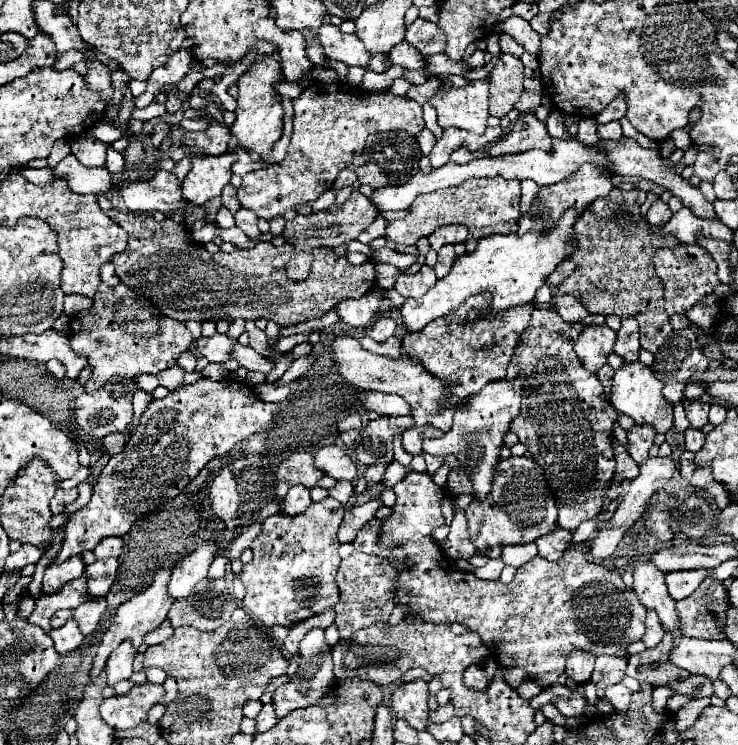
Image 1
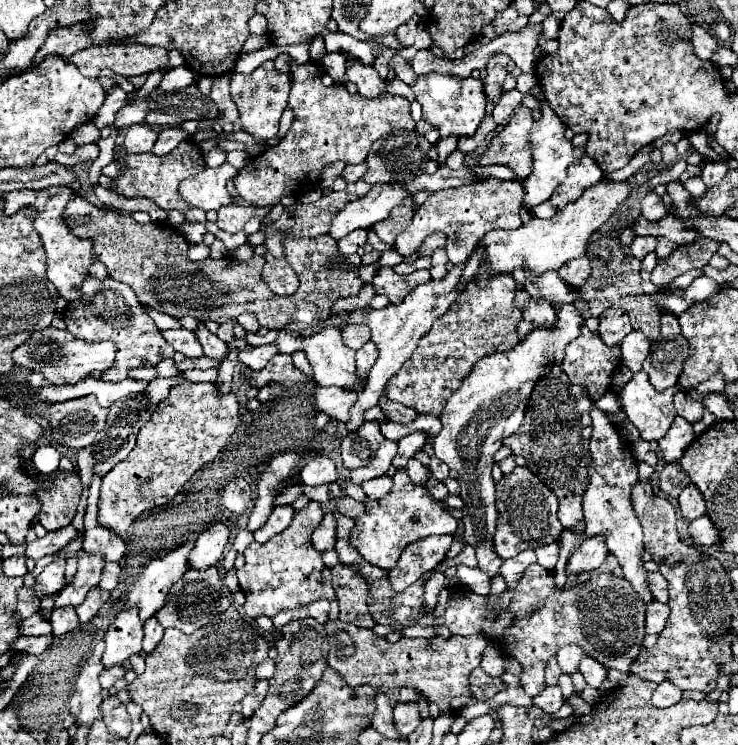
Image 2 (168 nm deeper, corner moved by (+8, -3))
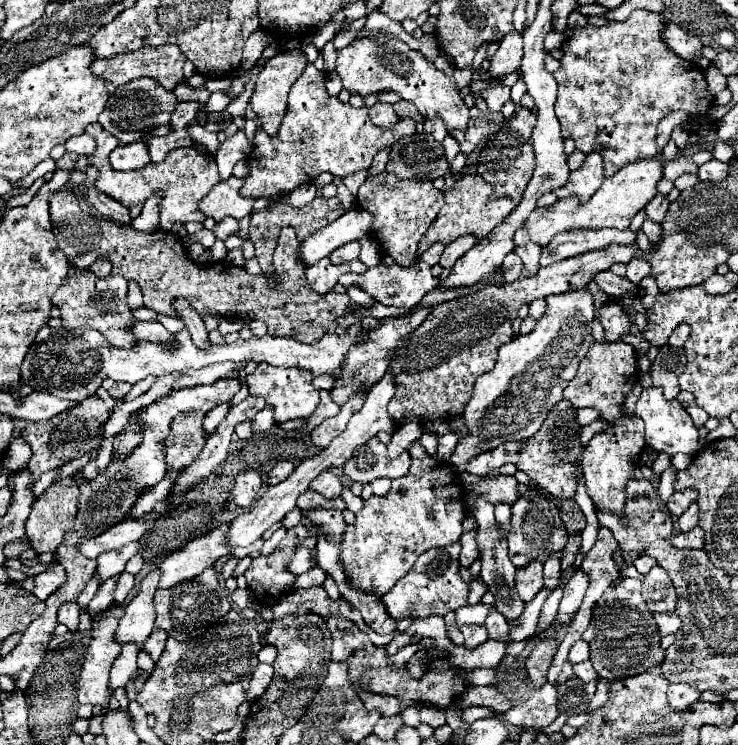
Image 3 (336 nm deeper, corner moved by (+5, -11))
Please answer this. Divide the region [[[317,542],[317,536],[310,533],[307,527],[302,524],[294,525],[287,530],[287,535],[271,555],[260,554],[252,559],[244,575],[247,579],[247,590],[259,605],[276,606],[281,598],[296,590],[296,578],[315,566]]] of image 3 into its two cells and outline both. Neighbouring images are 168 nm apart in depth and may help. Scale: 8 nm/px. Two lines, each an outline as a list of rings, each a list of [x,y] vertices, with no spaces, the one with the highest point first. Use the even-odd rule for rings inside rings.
[[[294,525],[294,527],[287,530],[287,535],[280,541],[277,549],[271,555],[264,556],[260,554],[255,559],[252,559],[251,565],[244,575],[245,579],[247,579],[247,590],[252,593],[252,597],[259,605],[276,606],[281,601],[281,598],[296,590],[295,584],[298,576],[290,570],[290,564],[291,560],[294,559],[295,550],[310,534],[310,531],[304,525]]]
[[[311,533],[295,550],[294,559],[291,560],[290,570],[295,575],[300,576],[306,571],[310,571],[315,566],[315,552],[317,545],[317,536]]]

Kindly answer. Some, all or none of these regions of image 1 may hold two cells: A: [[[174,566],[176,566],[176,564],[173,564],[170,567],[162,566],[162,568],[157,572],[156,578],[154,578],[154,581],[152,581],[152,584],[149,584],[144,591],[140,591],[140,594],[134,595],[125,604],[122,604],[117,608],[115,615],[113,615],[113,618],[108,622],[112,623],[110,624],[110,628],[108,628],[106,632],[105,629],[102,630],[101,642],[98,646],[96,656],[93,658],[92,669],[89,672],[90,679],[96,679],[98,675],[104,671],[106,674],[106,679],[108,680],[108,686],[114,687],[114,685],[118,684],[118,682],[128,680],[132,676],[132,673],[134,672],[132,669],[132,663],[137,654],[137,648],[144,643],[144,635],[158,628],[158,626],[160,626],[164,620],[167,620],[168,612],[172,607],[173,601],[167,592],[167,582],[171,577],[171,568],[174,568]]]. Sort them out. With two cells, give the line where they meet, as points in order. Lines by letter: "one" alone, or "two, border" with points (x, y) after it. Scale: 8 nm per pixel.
A: two, border (136, 649), (127, 641), (123, 641), (109, 654), (105, 660), (103, 670)

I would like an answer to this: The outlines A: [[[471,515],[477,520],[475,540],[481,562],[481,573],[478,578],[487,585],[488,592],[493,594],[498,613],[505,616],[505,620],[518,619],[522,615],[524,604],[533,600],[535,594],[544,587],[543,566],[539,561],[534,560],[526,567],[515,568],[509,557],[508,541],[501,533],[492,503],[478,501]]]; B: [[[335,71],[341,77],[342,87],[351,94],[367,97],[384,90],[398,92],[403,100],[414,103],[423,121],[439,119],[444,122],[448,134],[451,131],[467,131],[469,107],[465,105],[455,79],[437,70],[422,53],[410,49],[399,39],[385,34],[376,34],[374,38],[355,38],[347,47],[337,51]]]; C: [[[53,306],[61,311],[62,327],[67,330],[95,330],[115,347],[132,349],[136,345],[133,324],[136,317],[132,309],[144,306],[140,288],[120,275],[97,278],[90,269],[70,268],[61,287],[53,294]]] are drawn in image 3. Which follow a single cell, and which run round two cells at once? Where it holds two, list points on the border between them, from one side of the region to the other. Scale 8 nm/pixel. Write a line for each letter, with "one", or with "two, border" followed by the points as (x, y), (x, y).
A: two, border (517, 568), (513, 578), (514, 589), (516, 595), (524, 603)
B: one
C: two, border (128, 282), (126, 302), (132, 308)

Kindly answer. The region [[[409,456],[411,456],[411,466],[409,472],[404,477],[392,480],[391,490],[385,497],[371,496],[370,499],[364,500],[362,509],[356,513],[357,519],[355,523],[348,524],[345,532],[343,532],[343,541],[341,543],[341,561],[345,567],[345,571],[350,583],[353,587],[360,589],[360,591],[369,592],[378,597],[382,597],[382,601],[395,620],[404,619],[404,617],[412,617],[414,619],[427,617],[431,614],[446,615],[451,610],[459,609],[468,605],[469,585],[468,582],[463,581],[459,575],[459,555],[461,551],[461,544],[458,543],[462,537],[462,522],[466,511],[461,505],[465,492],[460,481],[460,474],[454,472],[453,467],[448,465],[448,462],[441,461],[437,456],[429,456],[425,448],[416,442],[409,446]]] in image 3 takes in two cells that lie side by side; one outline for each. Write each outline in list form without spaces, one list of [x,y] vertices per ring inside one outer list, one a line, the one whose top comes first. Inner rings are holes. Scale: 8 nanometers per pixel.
[[[419,442],[411,444],[408,452],[411,456],[409,472],[404,477],[392,480],[391,490],[385,497],[371,496],[364,500],[362,509],[356,513],[355,523],[348,524],[343,532],[340,557],[350,583],[360,591],[378,597],[386,595],[411,570],[422,553],[431,547],[448,547],[462,537],[461,525],[466,511],[461,505],[465,492],[460,474],[454,472],[448,462],[441,461],[437,456],[429,456]]]
[[[458,542],[448,547],[431,547],[415,561],[411,570],[386,595],[382,601],[395,620],[412,617],[427,617],[431,614],[446,615],[451,610],[468,605],[469,585],[459,575],[459,555],[461,544]]]

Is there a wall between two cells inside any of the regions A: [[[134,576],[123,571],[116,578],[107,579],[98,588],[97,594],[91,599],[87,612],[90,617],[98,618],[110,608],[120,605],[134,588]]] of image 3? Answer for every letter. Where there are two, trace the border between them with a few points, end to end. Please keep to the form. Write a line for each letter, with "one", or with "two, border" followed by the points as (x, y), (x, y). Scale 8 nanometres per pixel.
A: two, border (117, 577), (113, 592), (113, 603), (115, 605)

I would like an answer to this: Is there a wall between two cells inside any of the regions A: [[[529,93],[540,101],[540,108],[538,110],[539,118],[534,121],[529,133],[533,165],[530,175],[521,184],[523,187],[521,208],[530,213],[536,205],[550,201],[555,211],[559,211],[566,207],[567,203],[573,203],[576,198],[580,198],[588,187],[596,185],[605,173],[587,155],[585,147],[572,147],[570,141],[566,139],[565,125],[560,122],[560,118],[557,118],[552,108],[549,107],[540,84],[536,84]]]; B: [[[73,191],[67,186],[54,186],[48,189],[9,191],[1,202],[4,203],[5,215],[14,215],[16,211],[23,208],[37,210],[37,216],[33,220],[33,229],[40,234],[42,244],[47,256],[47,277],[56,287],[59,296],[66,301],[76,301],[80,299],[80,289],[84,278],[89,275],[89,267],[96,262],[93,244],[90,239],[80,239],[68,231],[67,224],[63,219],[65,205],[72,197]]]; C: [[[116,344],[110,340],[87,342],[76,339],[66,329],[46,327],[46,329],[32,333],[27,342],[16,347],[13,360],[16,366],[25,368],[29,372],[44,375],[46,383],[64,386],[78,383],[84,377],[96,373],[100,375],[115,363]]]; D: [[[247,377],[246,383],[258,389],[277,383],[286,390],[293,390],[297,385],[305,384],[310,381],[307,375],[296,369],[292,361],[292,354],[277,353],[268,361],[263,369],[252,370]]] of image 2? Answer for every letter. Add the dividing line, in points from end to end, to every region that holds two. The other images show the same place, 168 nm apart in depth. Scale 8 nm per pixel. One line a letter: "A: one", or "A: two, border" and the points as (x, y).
A: two, border (586, 155), (583, 154), (567, 167), (563, 181), (553, 191), (549, 200)
B: one
C: one
D: one

